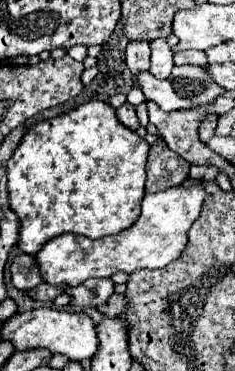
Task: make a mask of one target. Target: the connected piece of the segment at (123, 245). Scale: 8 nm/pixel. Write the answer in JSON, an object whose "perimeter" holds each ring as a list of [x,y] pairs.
{"perimeter":[[[200,184],[190,188],[174,186],[164,192],[146,194],[142,200],[140,218],[120,234],[92,240],[68,232],[48,240],[48,244],[44,244],[44,248],[36,254],[36,264],[40,268],[40,274],[44,276],[44,282],[50,286],[58,284],[80,286],[88,278],[110,278],[114,272],[132,274],[134,270],[142,268],[146,270],[164,268],[166,264],[174,262],[186,248],[188,242],[186,232],[200,216],[204,196],[206,192]]]}

